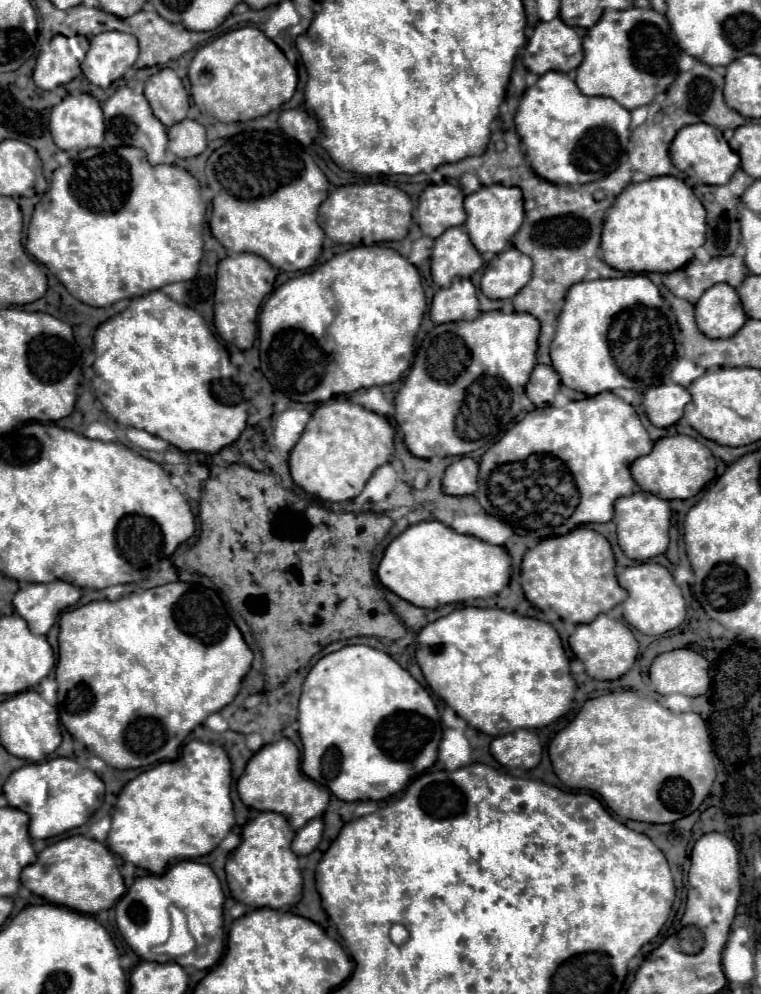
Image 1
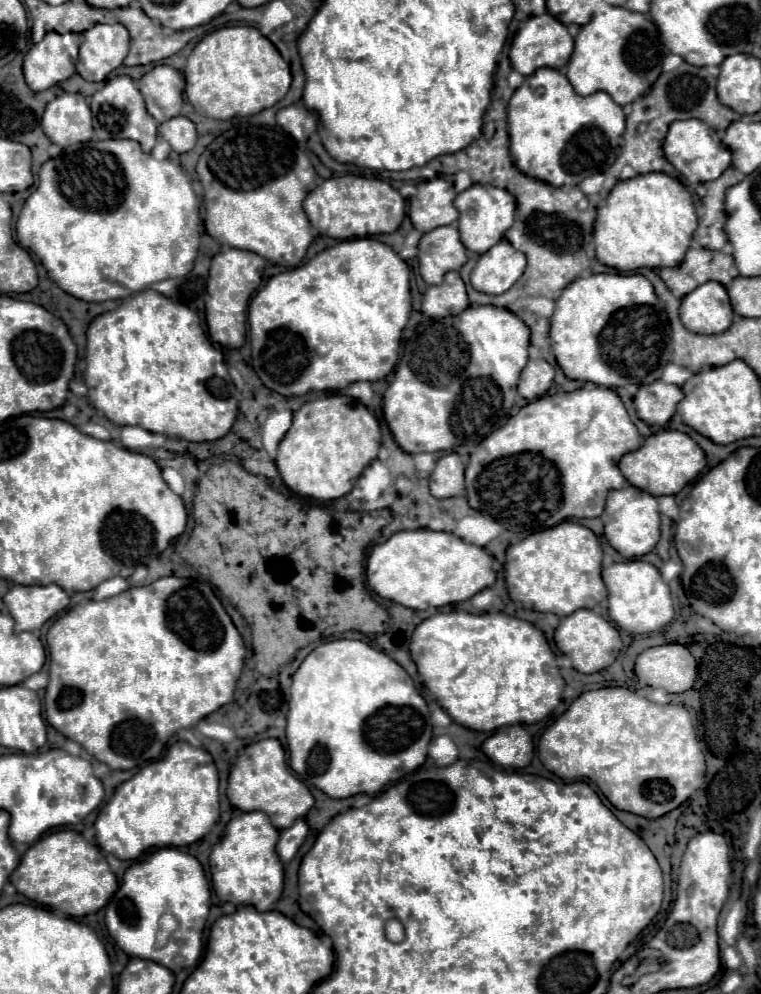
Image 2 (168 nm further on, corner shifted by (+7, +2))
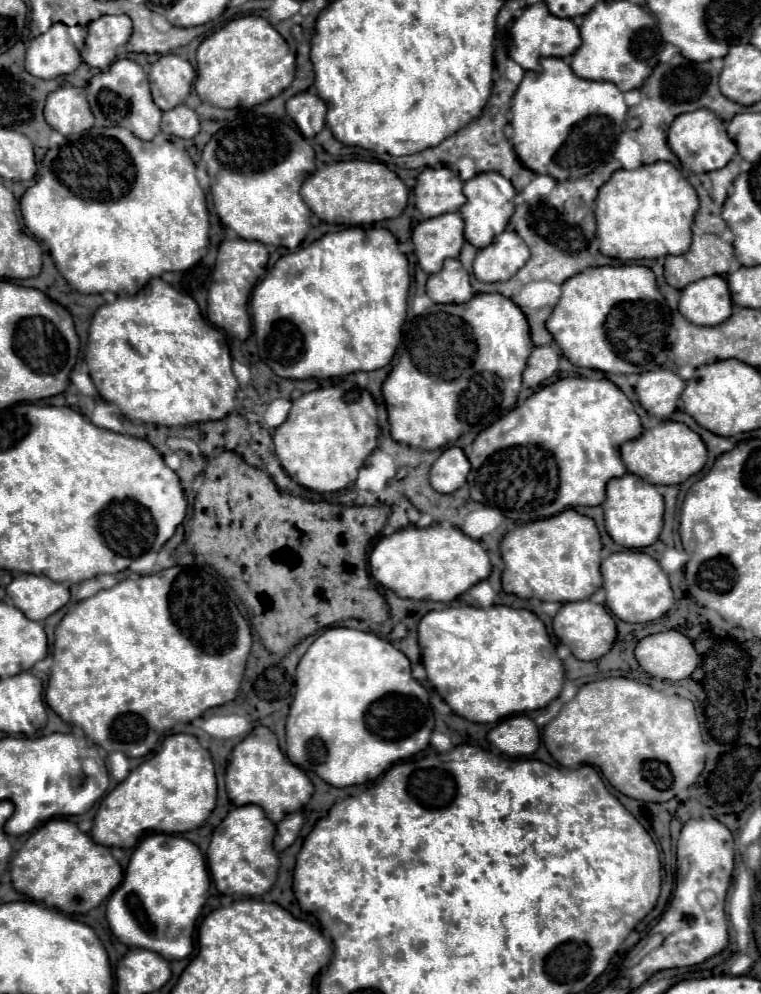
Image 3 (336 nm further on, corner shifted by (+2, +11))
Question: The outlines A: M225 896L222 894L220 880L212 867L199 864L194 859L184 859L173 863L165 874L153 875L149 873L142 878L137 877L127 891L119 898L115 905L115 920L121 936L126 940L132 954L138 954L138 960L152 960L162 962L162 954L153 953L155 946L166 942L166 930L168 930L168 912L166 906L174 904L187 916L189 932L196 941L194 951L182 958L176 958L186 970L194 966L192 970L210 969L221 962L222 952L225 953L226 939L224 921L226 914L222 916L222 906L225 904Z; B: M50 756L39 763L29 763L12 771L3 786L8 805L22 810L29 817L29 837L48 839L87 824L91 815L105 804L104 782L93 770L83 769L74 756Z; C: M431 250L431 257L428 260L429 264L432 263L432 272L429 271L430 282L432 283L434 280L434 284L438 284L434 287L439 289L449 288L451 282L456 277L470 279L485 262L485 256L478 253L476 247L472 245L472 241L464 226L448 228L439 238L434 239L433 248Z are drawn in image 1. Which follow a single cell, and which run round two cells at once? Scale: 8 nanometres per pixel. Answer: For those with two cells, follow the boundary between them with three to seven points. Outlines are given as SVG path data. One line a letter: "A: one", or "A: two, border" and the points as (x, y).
A: one
B: one
C: one

